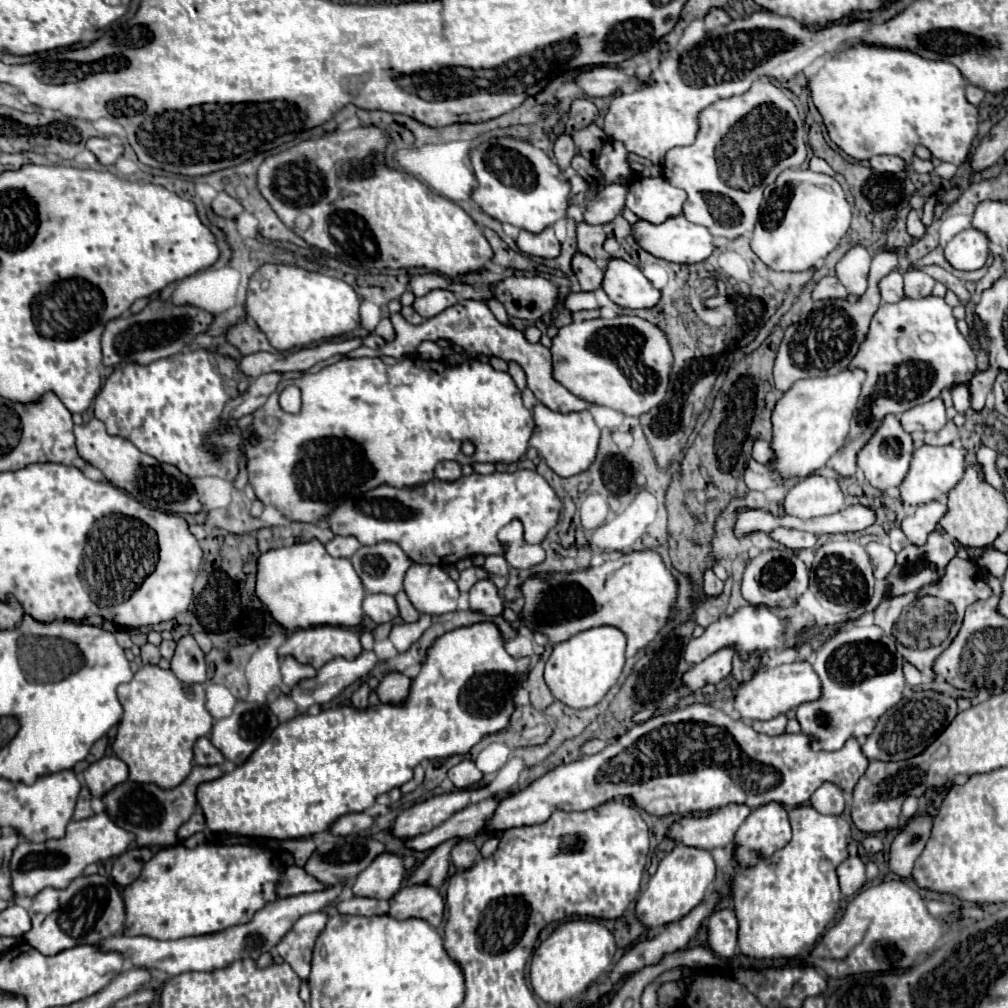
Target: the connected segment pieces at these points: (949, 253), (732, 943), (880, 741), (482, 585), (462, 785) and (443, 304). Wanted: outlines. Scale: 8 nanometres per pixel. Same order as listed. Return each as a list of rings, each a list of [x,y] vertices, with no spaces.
[[[976,228],[962,230],[946,244],[944,254],[956,270],[978,270],[986,264],[986,258],[990,254],[988,238]]]
[[[732,910],[714,912],[708,918],[708,946],[720,958],[730,958],[736,954],[738,944],[738,920]]]
[[[934,690],[910,692],[878,720],[874,732],[862,744],[862,752],[868,760],[882,762],[908,760],[912,756],[918,756],[920,752],[924,752],[924,748],[928,748],[928,744],[932,744],[932,740],[936,740],[936,736],[940,736],[946,724],[950,724],[948,718],[954,718],[956,712],[958,710],[954,698],[948,698]]]
[[[480,580],[470,590],[470,610],[480,612],[484,616],[500,616],[502,614],[502,598],[492,580]]]
[[[462,760],[460,764],[456,764],[448,770],[448,778],[454,782],[456,788],[466,790],[466,788],[474,788],[480,784],[482,772],[476,768],[476,764],[472,760]]]
[[[432,290],[430,294],[416,298],[412,308],[422,316],[422,318],[432,318],[438,316],[440,312],[444,312],[444,308],[454,306],[458,300],[450,290]]]

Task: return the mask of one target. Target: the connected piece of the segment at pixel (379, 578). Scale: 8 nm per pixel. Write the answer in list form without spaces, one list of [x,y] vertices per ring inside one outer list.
[[[378,542],[374,546],[360,546],[350,560],[352,560],[354,570],[362,578],[366,592],[370,594],[392,594],[394,596],[396,592],[400,592],[404,574],[412,566],[412,560],[394,542]]]

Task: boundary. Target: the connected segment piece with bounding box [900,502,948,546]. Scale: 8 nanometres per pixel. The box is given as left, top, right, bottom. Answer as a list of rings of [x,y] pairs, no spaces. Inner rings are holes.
[[[940,502],[920,504],[910,516],[906,516],[906,518],[902,520],[902,526],[900,526],[900,528],[904,530],[906,538],[908,538],[912,544],[920,546],[920,544],[926,542],[928,534],[936,530],[940,518],[942,518],[946,512],[948,512],[948,508],[946,508],[944,504],[940,504]]]

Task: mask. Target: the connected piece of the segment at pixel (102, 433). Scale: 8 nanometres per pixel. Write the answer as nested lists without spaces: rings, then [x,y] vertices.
[[[92,418],[88,424],[74,426],[74,436],[76,436],[76,448],[86,462],[102,470],[104,476],[114,486],[130,492],[136,500],[148,504],[150,508],[158,508],[170,514],[198,514],[204,510],[188,476],[184,476],[172,464],[164,464],[148,454],[142,454],[130,440],[120,436],[110,436],[100,420]]]

